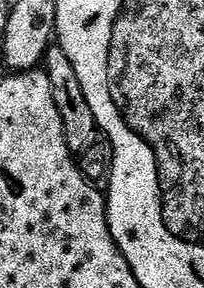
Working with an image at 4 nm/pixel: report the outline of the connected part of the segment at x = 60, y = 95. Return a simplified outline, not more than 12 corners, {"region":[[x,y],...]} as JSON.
{"region":[[49,49],[50,80],[68,151],[88,182],[112,172],[100,131],[70,56]]}

